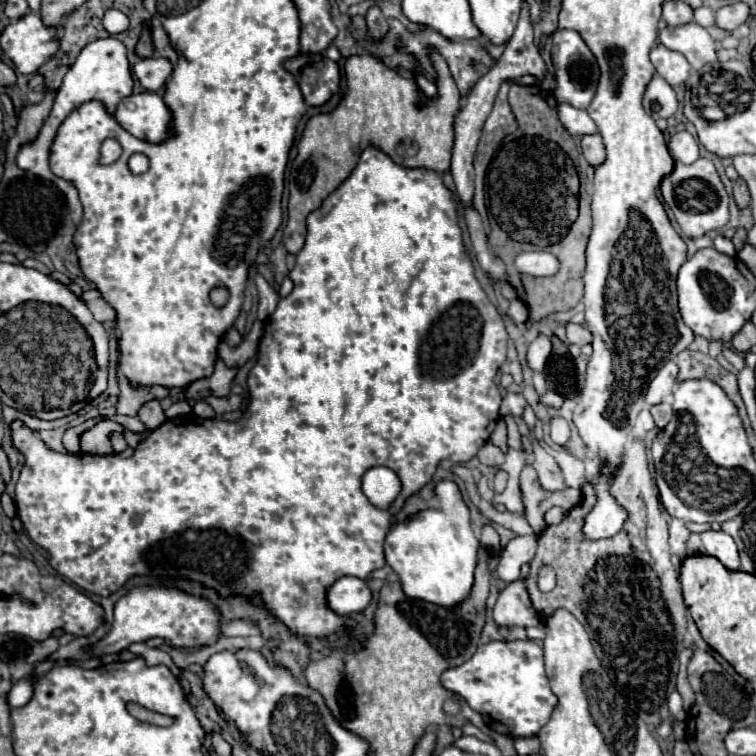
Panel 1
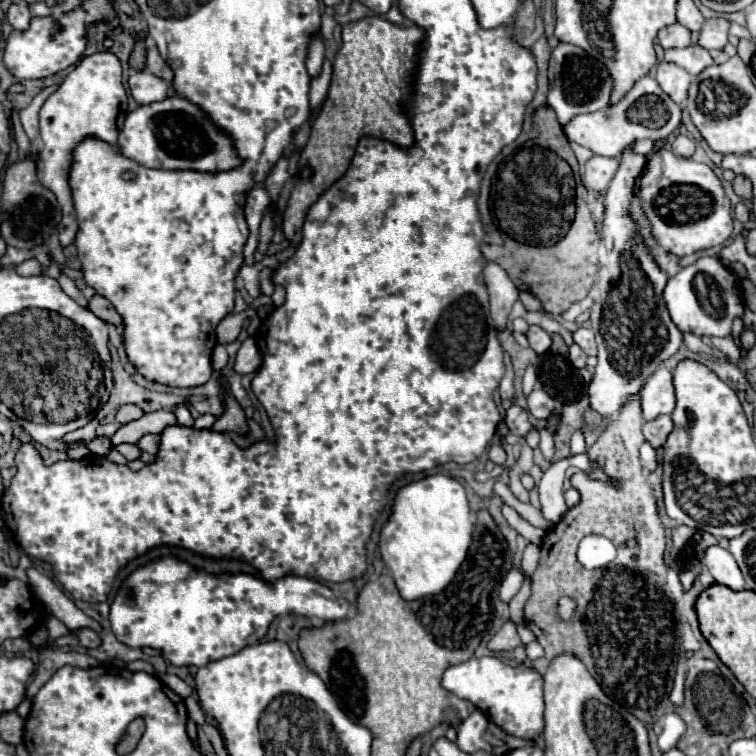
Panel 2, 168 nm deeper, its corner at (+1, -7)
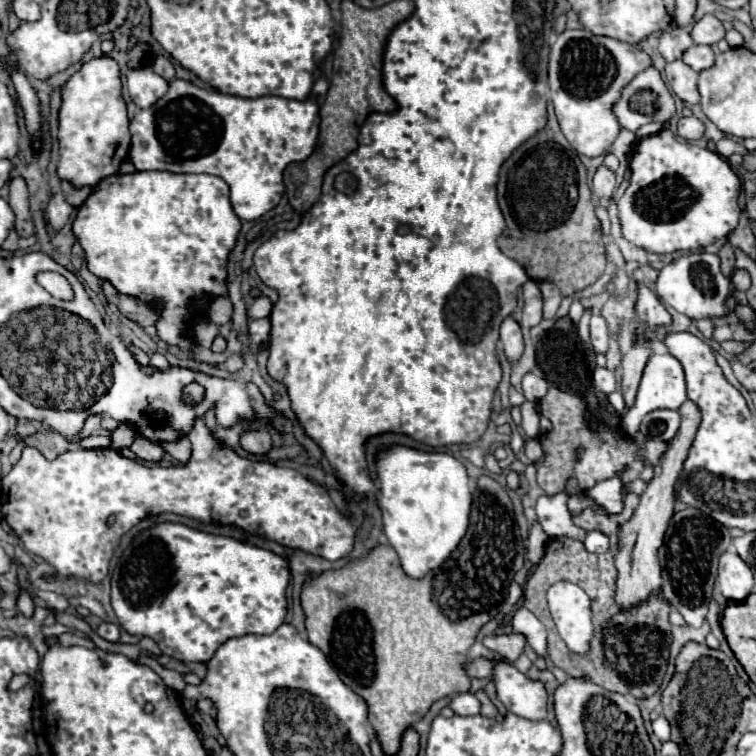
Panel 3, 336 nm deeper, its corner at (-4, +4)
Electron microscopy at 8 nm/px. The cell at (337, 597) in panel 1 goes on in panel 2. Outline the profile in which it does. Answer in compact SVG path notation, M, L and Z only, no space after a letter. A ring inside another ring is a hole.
M161 558L147 566L137 568L127 576L123 586L119 588L113 604L111 604L111 630L119 642L131 648L159 648L163 656L173 666L205 666L207 662L231 656L241 648L255 644L261 640L269 628L269 624L277 616L297 614L305 618L319 618L321 622L345 620L349 614L351 602L343 596L335 598L335 592L315 580L301 576L285 576L273 582L265 582L263 578L237 574L237 576L211 576L201 570L191 568L175 558Z

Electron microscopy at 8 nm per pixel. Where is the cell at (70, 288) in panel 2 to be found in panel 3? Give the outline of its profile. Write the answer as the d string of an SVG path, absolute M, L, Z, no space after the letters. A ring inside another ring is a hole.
M98 57L82 65L62 87L60 109L60 163L58 177L68 179L76 187L98 185L104 177L118 173L120 163L130 151L130 131L126 105L120 93L120 69L110 57Z

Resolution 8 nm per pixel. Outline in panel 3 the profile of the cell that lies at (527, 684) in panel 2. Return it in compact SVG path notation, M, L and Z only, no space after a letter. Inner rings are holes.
M476 659L468 661L470 677L492 677L496 683L498 699L506 705L508 711L538 721L546 717L546 691L538 681L528 679L510 663Z

